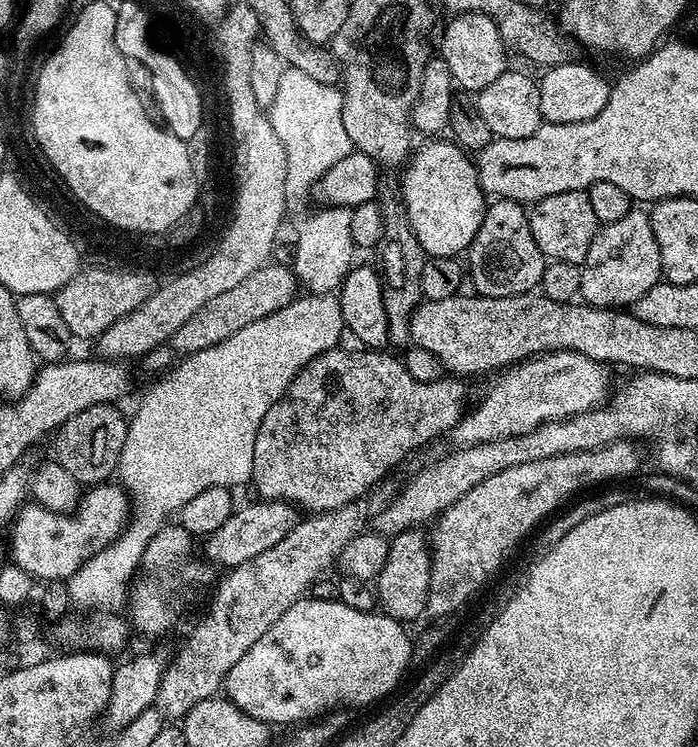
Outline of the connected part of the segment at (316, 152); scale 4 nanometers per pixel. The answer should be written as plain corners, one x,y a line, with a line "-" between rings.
288,68
282,74
282,83
278,86
278,94
274,98
272,107
267,109
267,116
278,138
282,138
282,146
286,150
286,182
293,193
304,192
308,187
319,185
320,179
334,166
336,162
342,162
354,151
350,134
346,134
346,126
342,122
342,110
344,109
343,91
335,84
318,82
310,78
310,74
302,74
302,70

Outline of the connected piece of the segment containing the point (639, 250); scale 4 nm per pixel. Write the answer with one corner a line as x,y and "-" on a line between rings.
633,210
626,214
626,218
618,218
618,222
603,225
597,231
594,242
590,242
590,250
586,250
580,273
580,300
583,303
590,304
593,308
617,310
636,305
638,298
642,298
646,290
662,280
658,238
654,238
651,215
647,211

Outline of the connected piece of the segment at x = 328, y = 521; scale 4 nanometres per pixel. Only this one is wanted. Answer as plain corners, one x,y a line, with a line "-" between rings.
373,490
366,498
350,502
346,506
337,508
335,512
318,512
304,518
308,520
301,519
294,526
294,530
290,530
290,534
286,534
286,538
278,542
278,546
270,546
270,550
262,550
258,558
242,562
225,575
228,577
220,585
219,583
215,585
217,588
212,596
212,609
197,622
196,629
188,636
188,645
177,654
173,664
167,665
160,683
156,704
169,721
179,721
191,708
198,706
198,702
217,695
223,689
224,679
230,674
234,662
238,662
238,658
242,658
242,654
246,654
246,650
250,650
250,646
254,646
254,642
258,642
258,638
262,638
262,634
266,634
266,630
270,630
270,626
274,626
274,622
278,622
278,618
282,618
282,614
286,614
290,606
294,606
294,602
305,599
312,585
321,579
323,572
320,571
330,567
331,564
333,567
334,561
344,547
356,535
365,531
367,524
364,523
367,520
369,523
376,513
389,503
390,496
380,491

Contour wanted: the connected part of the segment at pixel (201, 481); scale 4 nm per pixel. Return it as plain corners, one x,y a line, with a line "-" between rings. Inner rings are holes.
324,206
321,207
321,212
316,212
312,216
312,220
308,220
304,224
304,229
300,232
300,237
296,240
296,264
294,263
294,271
296,279
299,280
299,283
302,285
303,291
305,292
312,292
309,294
309,296
304,296
304,294
297,295
296,299
291,302
288,306
286,306
284,309
282,309
280,312
276,312
274,314
270,314
268,317
262,318
260,321
252,322
250,326
245,326
242,328
242,330
239,330
238,333
232,334
230,338
226,338
225,341
218,342
217,345
212,345
208,349
204,350
198,350
196,353
192,355
185,355
183,359
181,359
179,362
181,362
180,365
177,363
175,367
171,369
166,375
163,375
160,379
160,381
157,382
156,385
153,386
152,389
149,390
148,393
144,396
144,401
141,402
140,405
136,408
136,413
131,413
130,419
128,421
128,433
126,434
126,442
124,443
124,449
122,450
122,454
120,455
120,467
118,469
118,480
119,483
122,485
125,492
128,493
131,503
134,505
134,511
131,513
128,527
125,528
124,533
120,535
117,540
114,541
113,544
108,544
104,547
103,550
101,550
98,554
94,554
90,559
83,564
79,570
75,572
74,575
69,578
69,580
66,582
68,586
68,593
70,594
70,598
72,599
72,604
75,605
75,607
80,608
104,608
100,610
107,610
109,613
116,614
119,613
121,610
120,607
125,607
126,604
126,597
129,595
130,592
130,585
133,583
134,577
137,575
138,569
143,565
144,562
144,555
146,554
146,546
148,543
151,542
151,540
154,538
154,534
156,532
159,532
161,528
164,527
166,523
166,518
164,516
168,516
173,512
173,514
179,513
181,510
187,509
189,507
188,504
191,502
191,500
196,500
199,498
200,495
203,494
204,491
207,490
207,488
232,488
235,486
235,484
245,484
247,485
249,481
251,481
252,478
252,471
254,470
254,438
258,438
258,426
262,426
262,418
266,418
266,410
270,410
270,406
274,406
274,402
278,402
281,398
284,397
284,391
288,388
288,382
292,380
294,377
297,376
299,372
301,372
305,366
307,366
308,363
310,363
311,360
314,358
318,358
323,352
328,352
331,350
331,348
337,347
337,344
339,342
339,336
342,334
342,330
345,328
344,326
344,319
342,318
342,310
340,309
340,301
337,299
335,295
327,296
326,293
331,290
339,289
340,285
343,284
344,280
348,276
348,271
354,267
354,260
352,260
352,255
356,254
358,252
358,249
356,247
356,243
354,242
354,238
352,237
352,214
349,209
346,208
337,208
335,206

